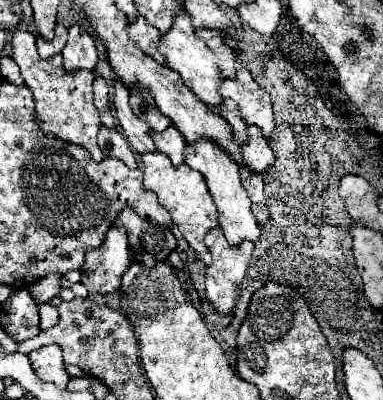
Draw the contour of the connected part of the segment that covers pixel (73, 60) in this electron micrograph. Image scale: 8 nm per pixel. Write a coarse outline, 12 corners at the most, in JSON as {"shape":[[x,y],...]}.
{"shape":[[81,25],[69,27],[63,67],[89,69],[97,63],[93,37]]}

